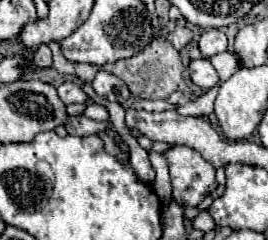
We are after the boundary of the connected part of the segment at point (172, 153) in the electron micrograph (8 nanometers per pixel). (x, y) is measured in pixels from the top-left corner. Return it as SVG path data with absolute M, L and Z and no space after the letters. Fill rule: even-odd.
M171 146L163 156L169 164L173 200L179 206L197 206L217 188L215 168L211 168L193 148Z

